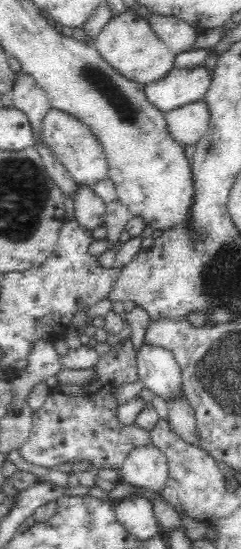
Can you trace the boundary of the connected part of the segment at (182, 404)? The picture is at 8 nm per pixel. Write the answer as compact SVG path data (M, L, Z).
M186 394L167 401L168 422L173 431L189 445L200 446L200 434L196 429L195 411L188 403Z

